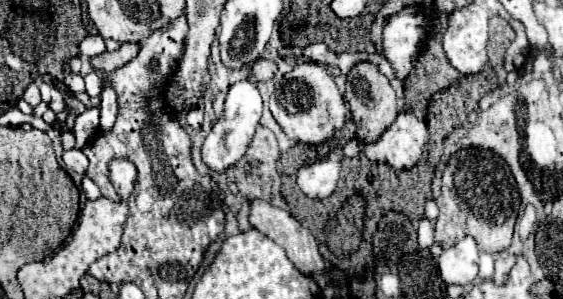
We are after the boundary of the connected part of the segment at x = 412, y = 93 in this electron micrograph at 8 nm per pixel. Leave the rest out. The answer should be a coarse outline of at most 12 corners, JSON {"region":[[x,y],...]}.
{"region":[[442,19],[434,39],[404,79],[402,111],[426,119],[434,93],[464,75],[442,51]]}

